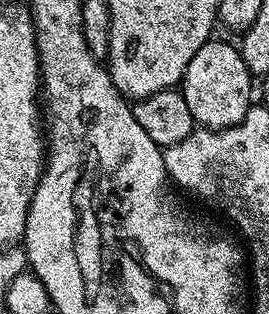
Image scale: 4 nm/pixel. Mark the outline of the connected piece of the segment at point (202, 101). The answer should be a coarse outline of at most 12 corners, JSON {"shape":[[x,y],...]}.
{"shape":[[212,38],[181,81],[201,128],[236,128],[253,107],[242,51]]}

